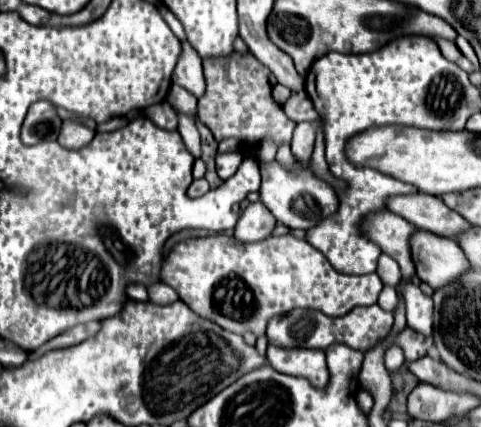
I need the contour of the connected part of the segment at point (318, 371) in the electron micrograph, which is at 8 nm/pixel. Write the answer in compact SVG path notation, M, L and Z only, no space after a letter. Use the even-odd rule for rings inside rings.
M268 345L268 363L280 373L308 379L316 389L324 389L330 379L324 351L284 351Z

